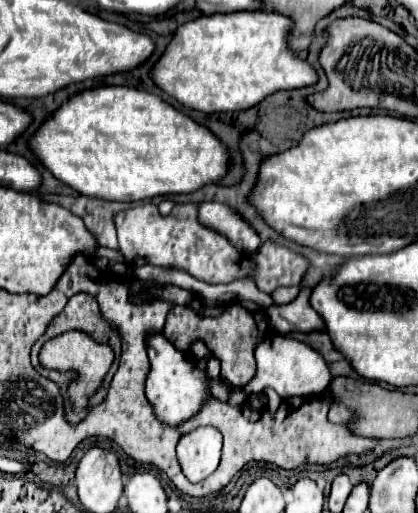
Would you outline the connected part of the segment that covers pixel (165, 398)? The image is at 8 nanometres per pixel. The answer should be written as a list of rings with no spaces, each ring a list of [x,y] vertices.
[[[156,333],[148,339],[148,357],[150,357],[150,371],[144,385],[144,395],[148,403],[154,409],[156,419],[162,425],[168,427],[180,427],[180,423],[186,423],[194,415],[200,413],[200,409],[212,399],[210,393],[210,381],[220,377],[220,361],[216,357],[210,357],[206,367],[200,369],[190,353],[182,353],[180,349],[172,347],[168,339],[164,339],[162,333]]]

